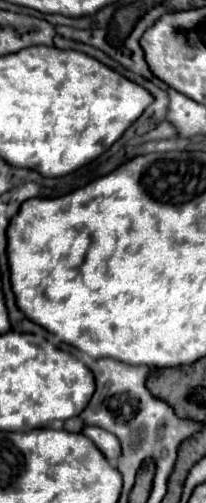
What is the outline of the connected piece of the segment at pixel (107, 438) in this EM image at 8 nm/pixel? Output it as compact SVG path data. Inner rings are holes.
M84 426L82 434L84 434L86 438L90 438L90 440L98 446L98 450L106 456L106 460L108 460L110 464L116 466L116 460L118 460L118 456L120 456L120 442L118 442L118 438L116 438L114 434L106 432L106 430L102 430L102 428L96 428L96 426Z

